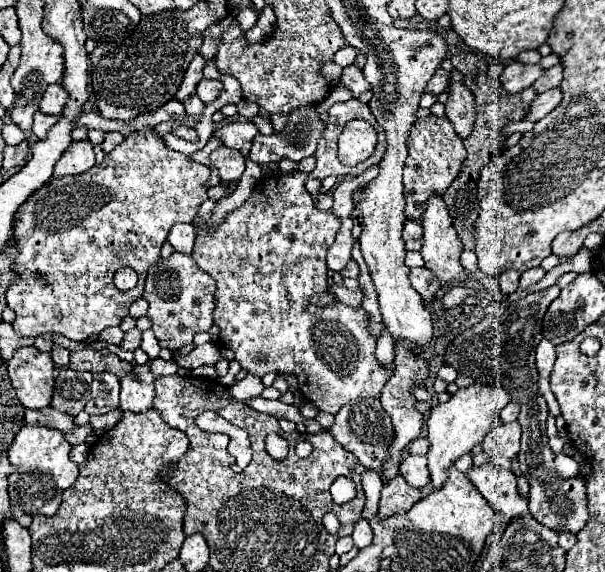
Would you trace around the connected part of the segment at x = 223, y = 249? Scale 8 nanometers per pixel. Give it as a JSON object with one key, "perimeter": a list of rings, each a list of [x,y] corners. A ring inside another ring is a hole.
{"perimeter":[[[350,98],[346,102],[338,102],[328,110],[328,126],[324,130],[322,140],[317,144],[316,168],[310,174],[304,172],[292,172],[292,174],[276,174],[264,178],[264,186],[254,186],[250,198],[232,210],[226,220],[212,226],[212,214],[216,208],[216,200],[208,198],[200,210],[198,218],[202,220],[196,224],[196,244],[192,250],[194,262],[208,272],[216,280],[216,308],[214,308],[214,324],[220,328],[218,342],[234,354],[234,360],[240,362],[240,366],[254,374],[264,376],[268,372],[280,372],[280,374],[296,374],[300,380],[300,390],[318,410],[336,414],[344,404],[356,398],[378,398],[382,386],[392,376],[392,370],[378,364],[374,358],[374,346],[376,340],[368,332],[368,316],[362,308],[354,310],[344,304],[334,306],[314,306],[310,298],[318,292],[326,292],[326,252],[332,246],[338,228],[340,218],[332,212],[322,212],[314,206],[312,196],[306,190],[306,180],[310,178],[326,178],[326,176],[345,176],[351,174],[359,176],[369,167],[380,162],[387,142],[382,126],[376,124],[368,104],[362,104],[358,98]],[[352,118],[366,120],[372,128],[376,128],[378,143],[374,153],[363,163],[355,167],[341,164],[337,157],[338,136],[344,128],[344,124]],[[258,354],[266,356],[266,362],[258,360]]]}

